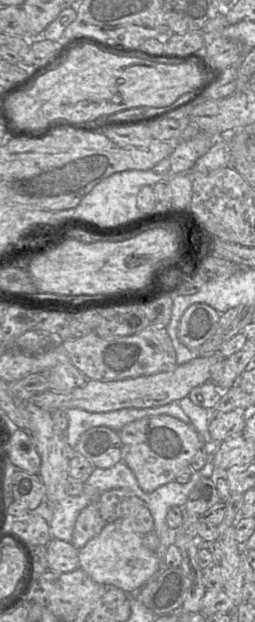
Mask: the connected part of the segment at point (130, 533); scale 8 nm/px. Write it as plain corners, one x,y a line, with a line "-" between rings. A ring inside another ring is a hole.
122,519
106,523
101,532
79,550
79,564
95,582
113,585
128,594
136,593
161,569
161,560
143,545
142,535

